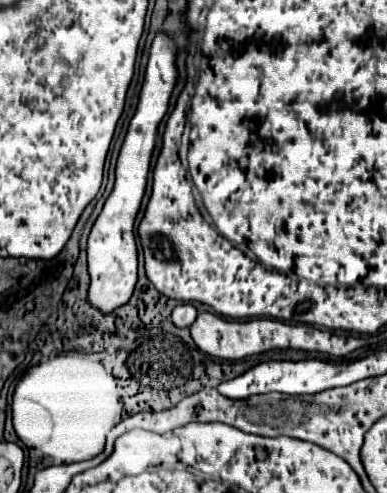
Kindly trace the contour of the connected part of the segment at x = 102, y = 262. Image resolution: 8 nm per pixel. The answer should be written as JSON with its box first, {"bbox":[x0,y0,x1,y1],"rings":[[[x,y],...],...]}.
{"bbox":[88,34,178,312],"rings":[[[158,34],[150,48],[150,60],[148,60],[144,84],[140,90],[140,102],[134,118],[130,120],[130,126],[118,156],[114,190],[108,196],[88,236],[88,272],[92,278],[88,300],[92,306],[96,306],[102,312],[112,312],[114,308],[126,304],[136,284],[138,252],[136,252],[136,238],[134,238],[134,218],[140,210],[140,202],[146,190],[146,178],[150,168],[150,156],[156,146],[158,124],[166,114],[168,100],[176,84],[178,72],[174,66],[174,58],[176,58],[176,50],[172,48],[170,40],[164,34]]]}

